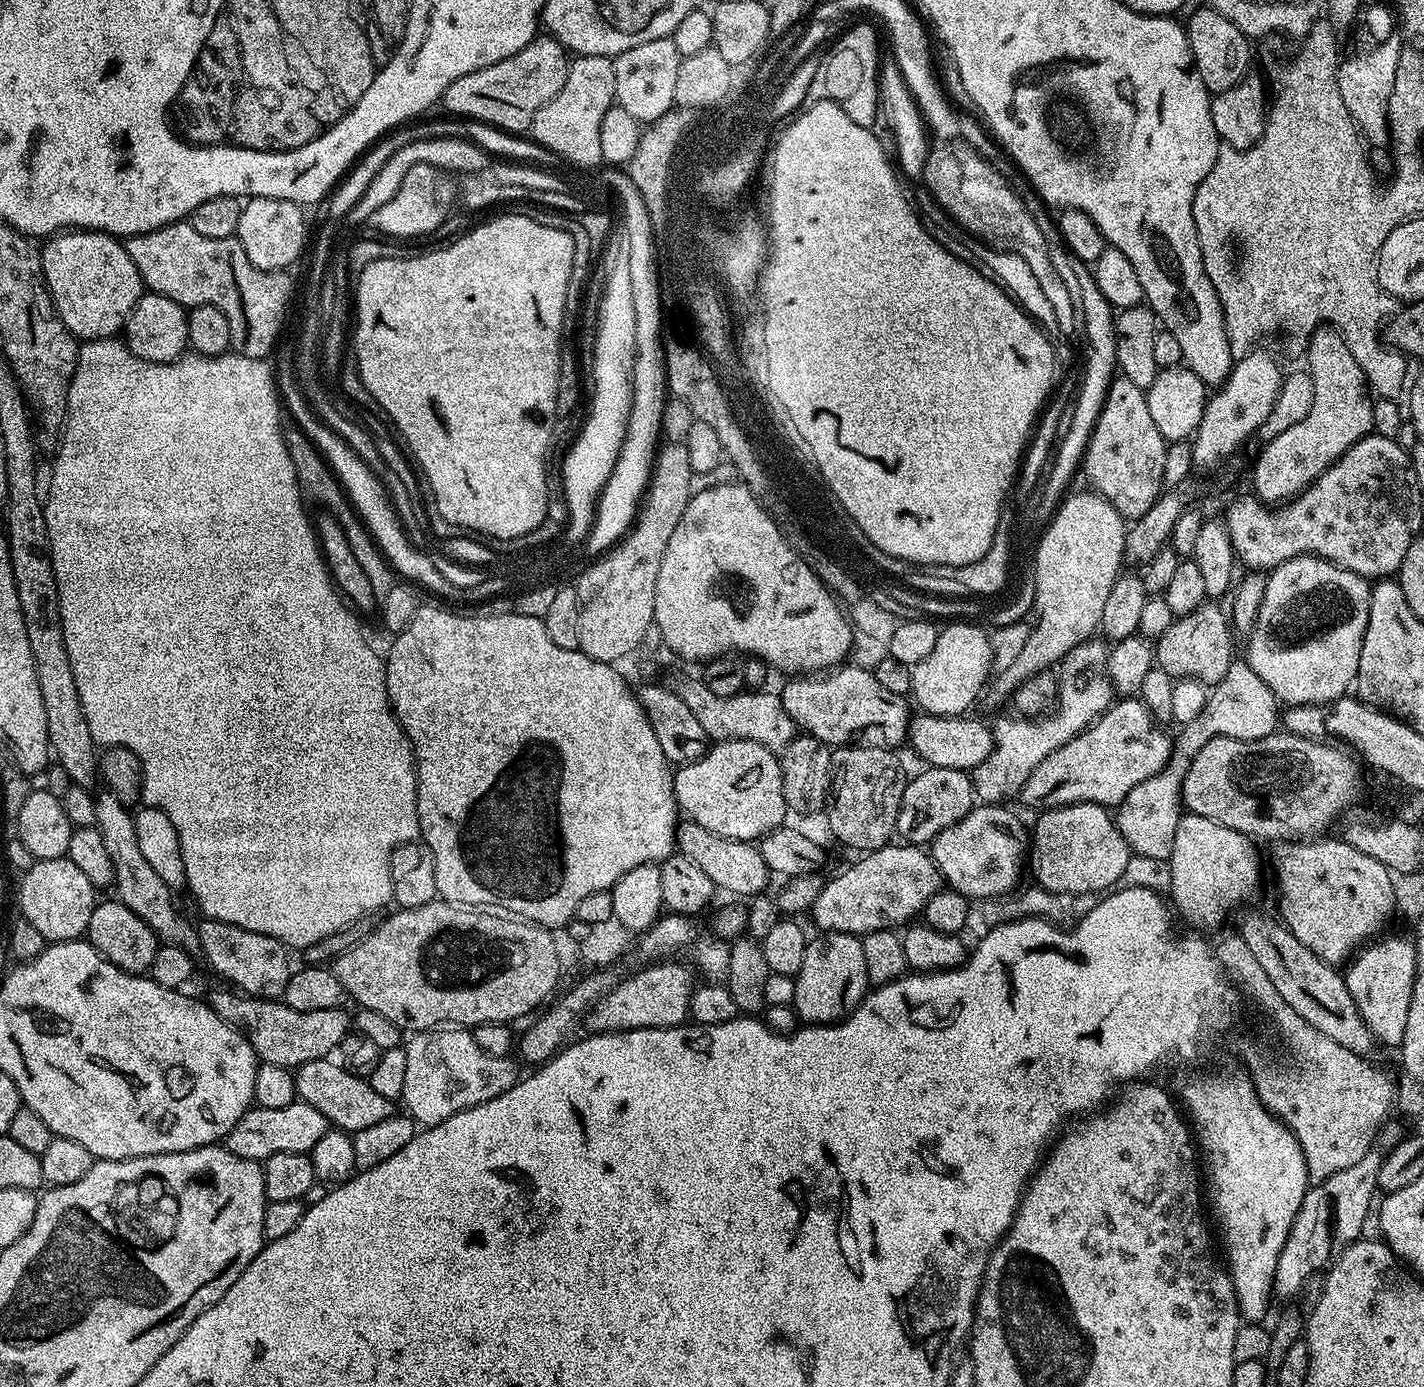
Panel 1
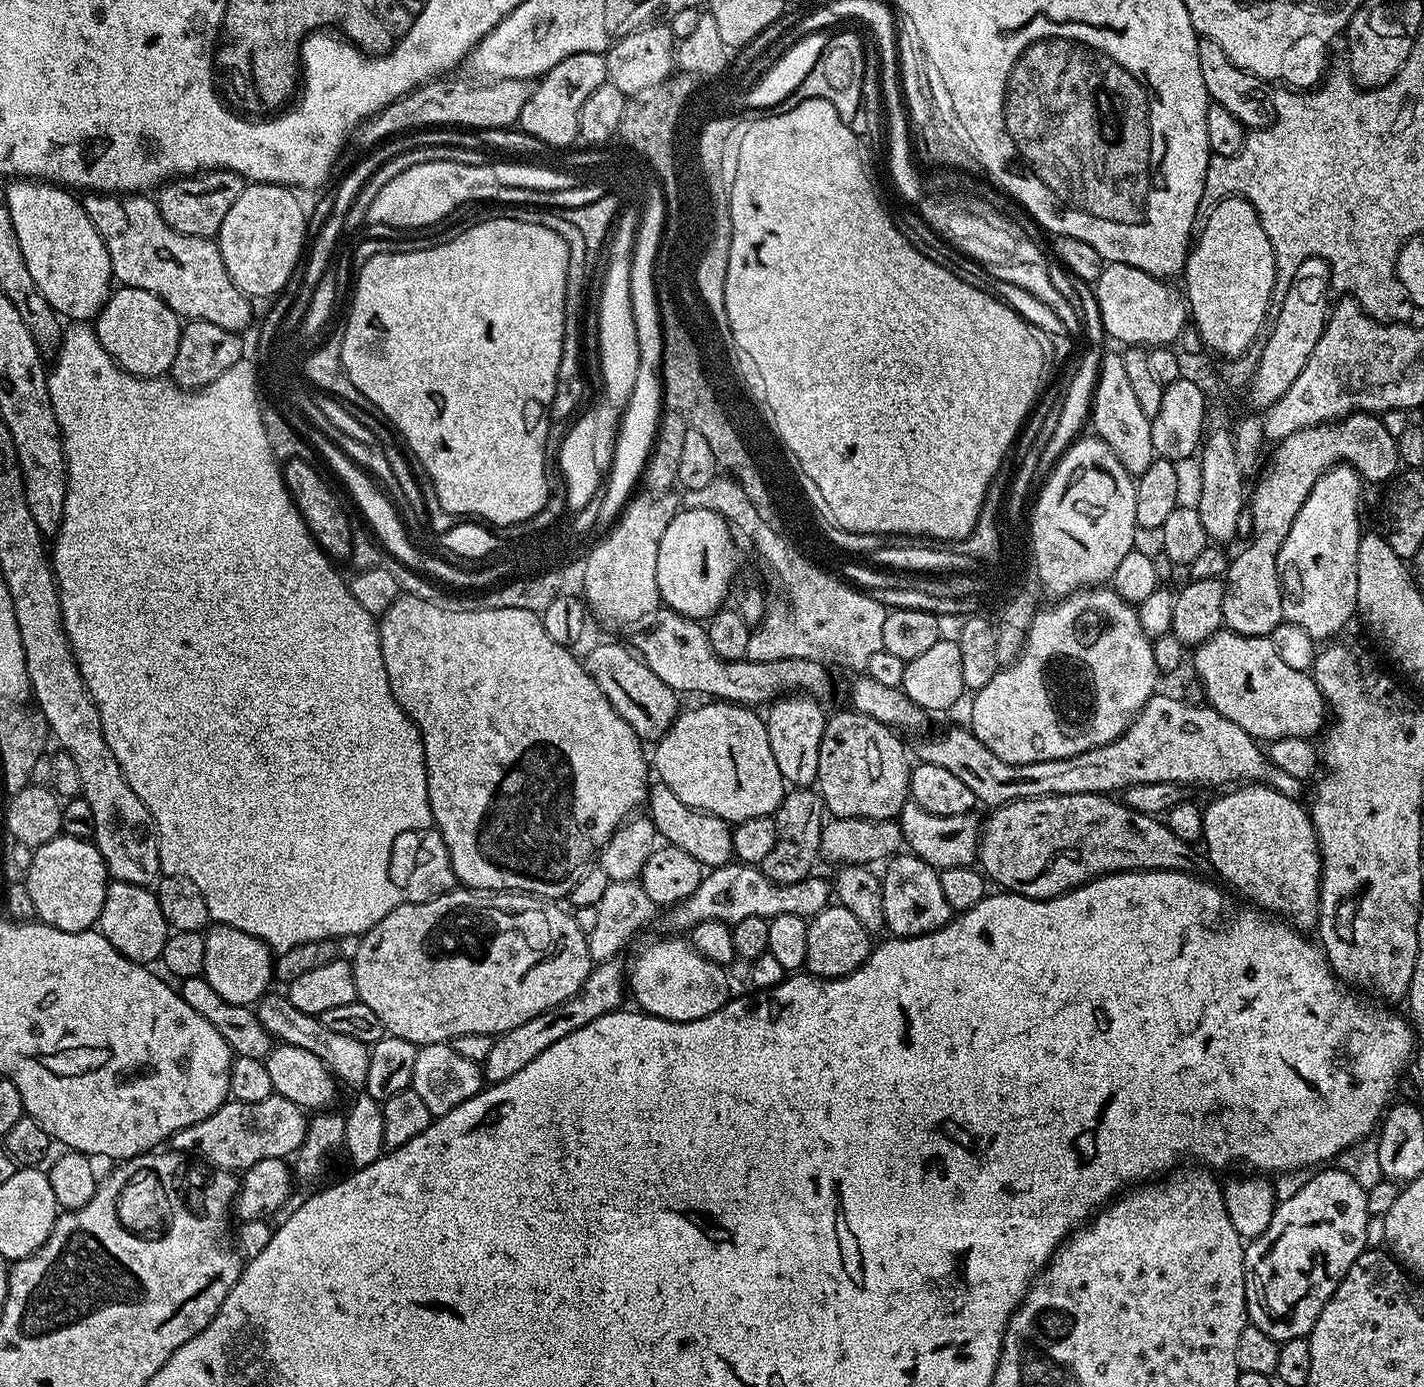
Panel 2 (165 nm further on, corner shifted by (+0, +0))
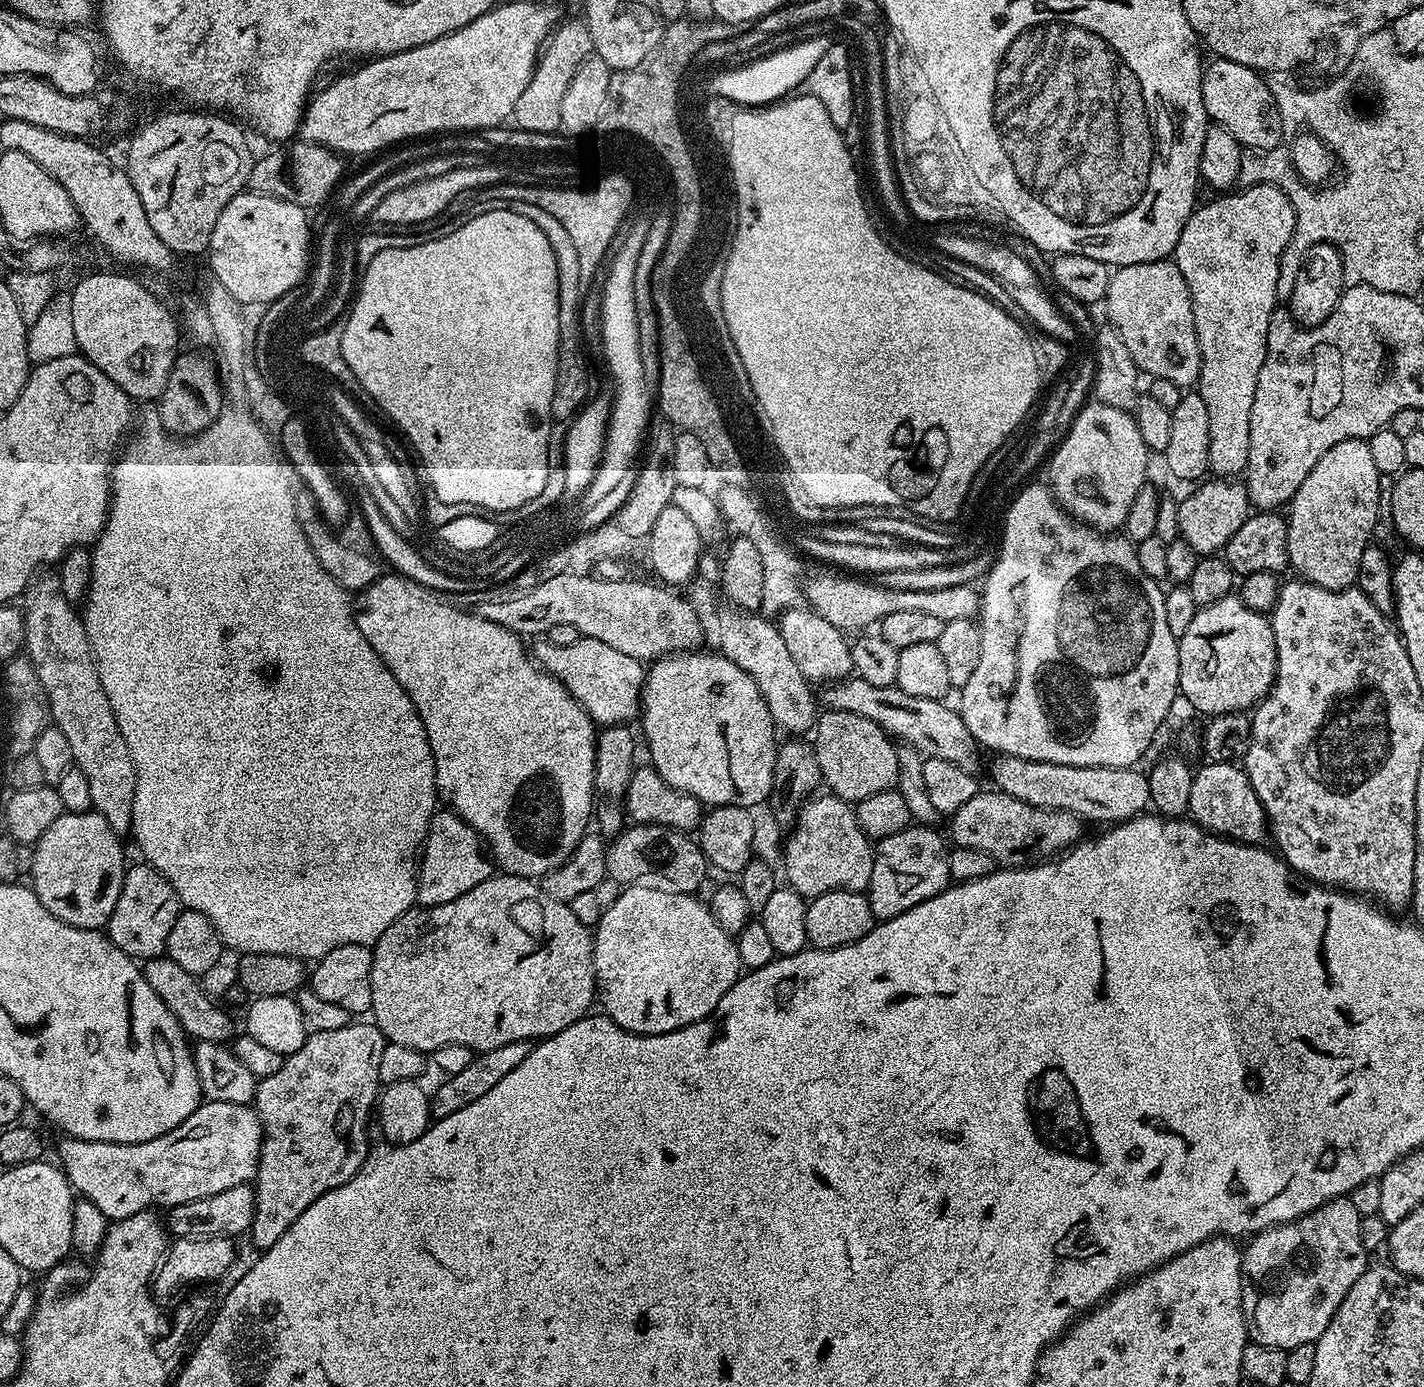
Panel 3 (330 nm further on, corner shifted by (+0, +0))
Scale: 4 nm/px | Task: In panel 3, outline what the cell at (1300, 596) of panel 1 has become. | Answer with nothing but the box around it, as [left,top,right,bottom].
[1286,439,1382,590]

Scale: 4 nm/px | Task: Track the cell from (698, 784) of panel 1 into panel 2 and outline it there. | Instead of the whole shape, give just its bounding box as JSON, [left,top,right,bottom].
[650,702,786,825]

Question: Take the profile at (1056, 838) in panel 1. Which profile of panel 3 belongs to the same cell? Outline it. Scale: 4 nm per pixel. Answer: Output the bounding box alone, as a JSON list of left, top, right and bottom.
[951,791,1082,868]

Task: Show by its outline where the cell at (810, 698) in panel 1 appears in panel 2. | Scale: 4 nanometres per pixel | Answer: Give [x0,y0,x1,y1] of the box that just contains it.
[639,611,828,706]

